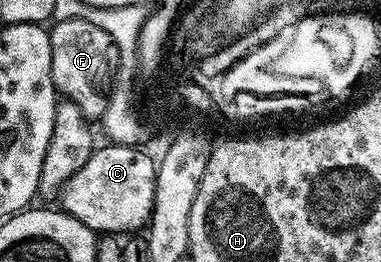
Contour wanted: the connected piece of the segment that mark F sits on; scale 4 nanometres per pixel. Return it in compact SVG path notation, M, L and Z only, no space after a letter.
M81 18L57 22L50 30L50 60L57 95L76 104L84 118L103 119L110 97L109 91L104 91L104 85L108 82L108 69L114 66L114 47L110 36L106 36L102 28Z

